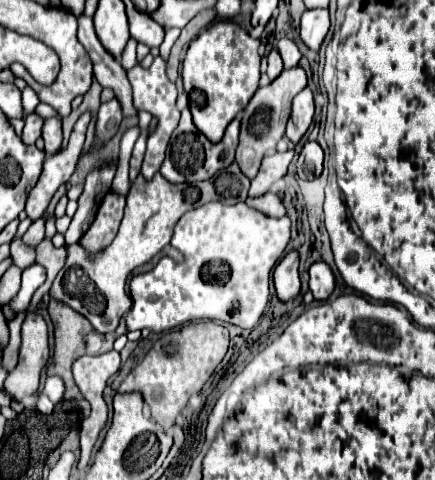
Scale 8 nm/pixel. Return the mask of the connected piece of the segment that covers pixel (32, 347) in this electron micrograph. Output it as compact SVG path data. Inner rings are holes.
M28 312L22 324L22 346L18 366L6 376L4 390L12 400L24 400L38 392L40 374L50 358L48 346L48 326L44 318L36 312Z

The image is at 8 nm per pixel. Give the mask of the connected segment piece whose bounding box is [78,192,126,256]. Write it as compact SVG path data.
M108 192L96 212L94 222L90 224L90 228L84 232L84 236L78 240L78 244L88 252L88 254L98 254L102 252L116 236L120 220L122 220L122 212L126 206L126 198L116 194L116 192Z

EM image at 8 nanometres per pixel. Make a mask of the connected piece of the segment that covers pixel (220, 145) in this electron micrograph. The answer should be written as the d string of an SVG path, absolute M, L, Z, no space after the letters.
M182 110L182 118L180 118L180 124L178 124L178 136L172 136L172 140L170 140L166 160L160 168L160 174L164 174L164 178L170 180L172 184L198 182L198 180L212 178L218 170L232 164L234 150L236 150L236 144L238 144L238 130L240 130L240 120L232 120L230 126L226 128L224 138L220 142L212 144L204 134L200 134L196 130L192 116L190 116L190 110Z

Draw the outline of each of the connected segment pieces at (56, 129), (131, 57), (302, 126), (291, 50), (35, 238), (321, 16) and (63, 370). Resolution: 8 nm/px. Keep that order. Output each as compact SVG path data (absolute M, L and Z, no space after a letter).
M46 118L42 128L42 138L46 142L46 156L56 154L62 148L62 122L60 118Z
M130 38L128 40L128 44L126 44L126 50L124 50L124 54L122 54L122 58L120 58L120 62L122 62L122 66L124 68L132 68L134 64L136 64L136 40L134 38Z
M304 88L292 102L292 116L288 120L288 128L286 128L286 136L298 144L298 140L306 134L306 130L310 128L314 118L314 98L310 88Z
M282 38L282 40L278 42L278 52L280 52L282 60L284 60L284 68L294 68L294 66L298 66L298 62L300 62L300 58L302 58L298 46L296 46L290 38Z
M38 219L34 222L26 233L23 235L23 242L30 246L36 247L45 236L45 221L43 219Z
M316 8L316 10L306 10L302 14L302 26L300 26L300 38L302 42L318 52L320 44L324 40L324 36L328 34L330 28L330 18L328 18L328 10L324 8Z
M50 300L50 306L47 307L48 314L52 318L52 324L54 324L54 356L52 356L52 374L60 376L64 380L64 386L66 386L66 392L64 392L64 400L76 400L82 408L82 414L88 416L90 412L90 404L86 402L86 398L82 396L82 392L76 388L74 384L74 378L72 378L72 362L82 356L82 354L104 354L108 350L112 350L112 344L114 340L120 336L120 334L126 334L126 324L122 322L120 328L112 334L98 334L90 324L88 320L84 320L82 314L78 314L76 310L72 310L70 306L62 304L62 302L56 302L56 300Z

